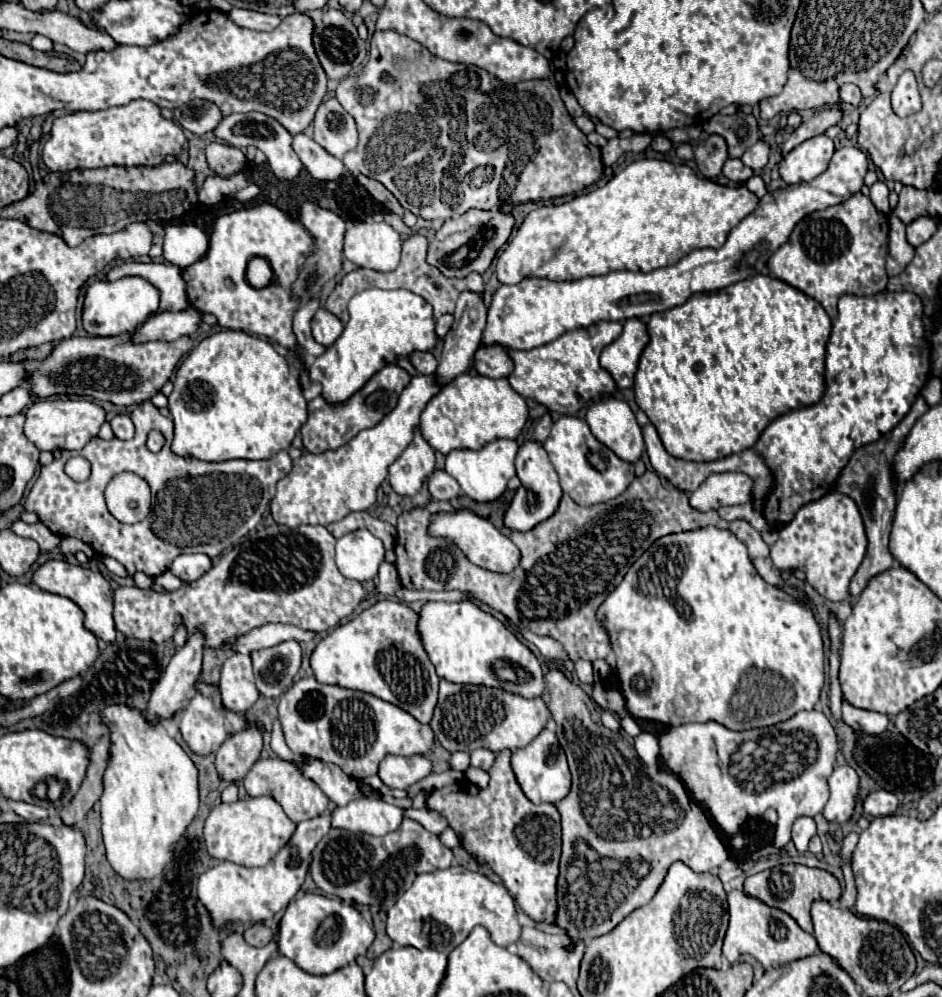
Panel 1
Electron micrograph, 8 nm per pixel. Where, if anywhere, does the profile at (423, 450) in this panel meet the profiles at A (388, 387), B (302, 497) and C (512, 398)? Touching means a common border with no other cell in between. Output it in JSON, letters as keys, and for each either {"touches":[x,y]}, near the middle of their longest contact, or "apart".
{"A":"apart","B":{"touches":[402,451]},"C":{"touches":[426,440]}}

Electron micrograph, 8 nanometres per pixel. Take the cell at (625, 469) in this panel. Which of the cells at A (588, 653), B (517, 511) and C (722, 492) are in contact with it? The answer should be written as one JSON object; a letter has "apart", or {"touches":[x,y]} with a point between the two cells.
{"A":{"touches":[599,502]},"B":{"touches":[554,468]},"C":"apart"}

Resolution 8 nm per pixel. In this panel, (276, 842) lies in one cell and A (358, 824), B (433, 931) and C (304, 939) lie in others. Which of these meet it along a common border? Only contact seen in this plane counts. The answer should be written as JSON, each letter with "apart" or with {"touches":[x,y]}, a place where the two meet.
{"A":"apart","B":"apart","C":"apart"}

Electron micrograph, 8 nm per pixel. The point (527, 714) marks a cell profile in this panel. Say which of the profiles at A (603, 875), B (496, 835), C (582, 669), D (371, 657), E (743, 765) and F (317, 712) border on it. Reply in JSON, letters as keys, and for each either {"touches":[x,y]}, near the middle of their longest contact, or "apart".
{"A":{"touches":[548,709]},"B":{"touches":[504,748]},"C":"apart","D":{"touches":[437,701]},"E":"apart","F":{"touches":[432,730]}}

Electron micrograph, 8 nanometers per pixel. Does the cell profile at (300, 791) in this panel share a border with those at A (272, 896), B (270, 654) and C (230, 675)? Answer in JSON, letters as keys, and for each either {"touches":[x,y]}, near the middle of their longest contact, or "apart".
{"A":{"touches":[314,817]},"B":"apart","C":"apart"}

